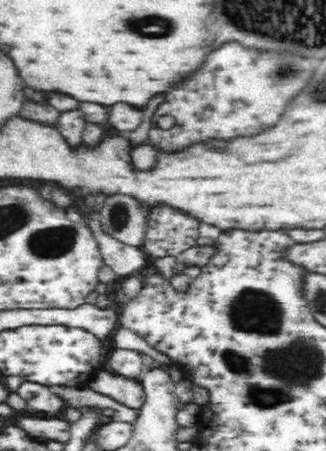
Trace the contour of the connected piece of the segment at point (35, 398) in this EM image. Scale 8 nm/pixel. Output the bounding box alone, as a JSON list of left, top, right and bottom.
[17,382,68,414]

